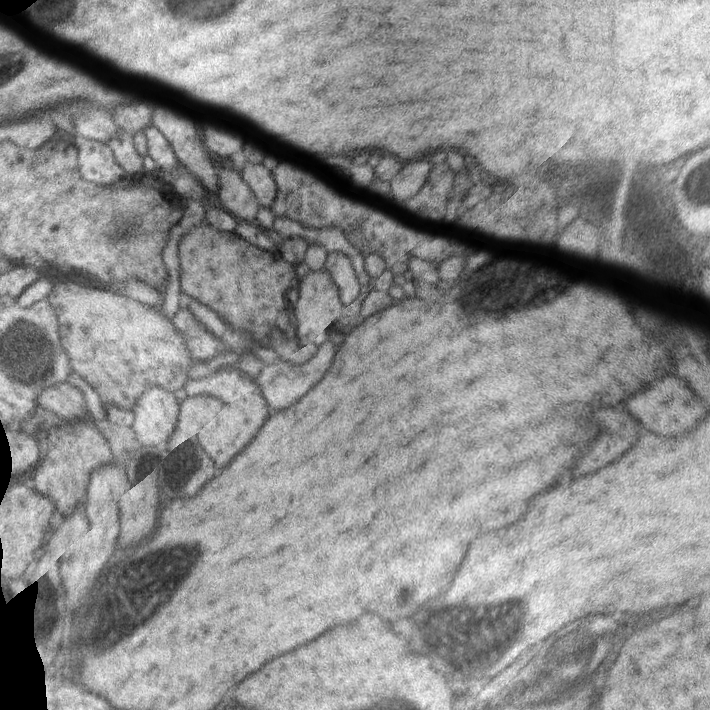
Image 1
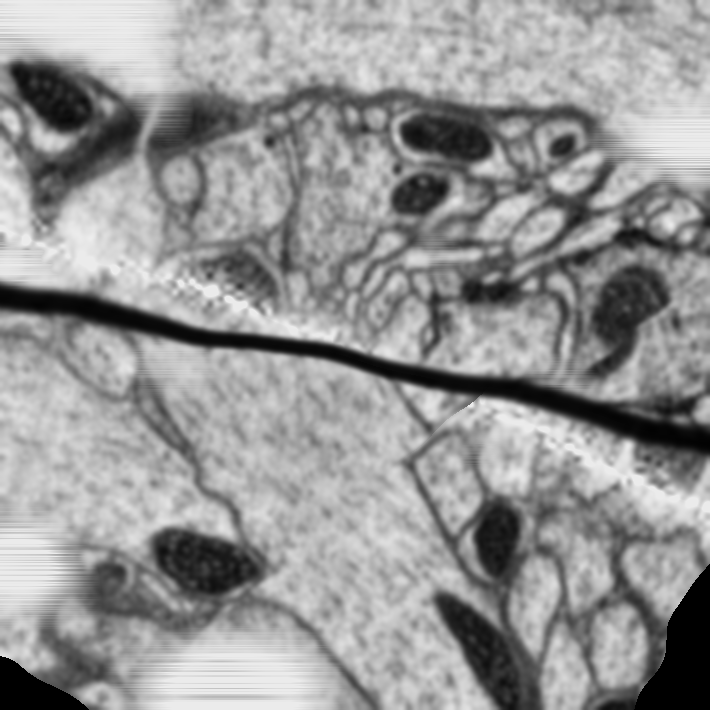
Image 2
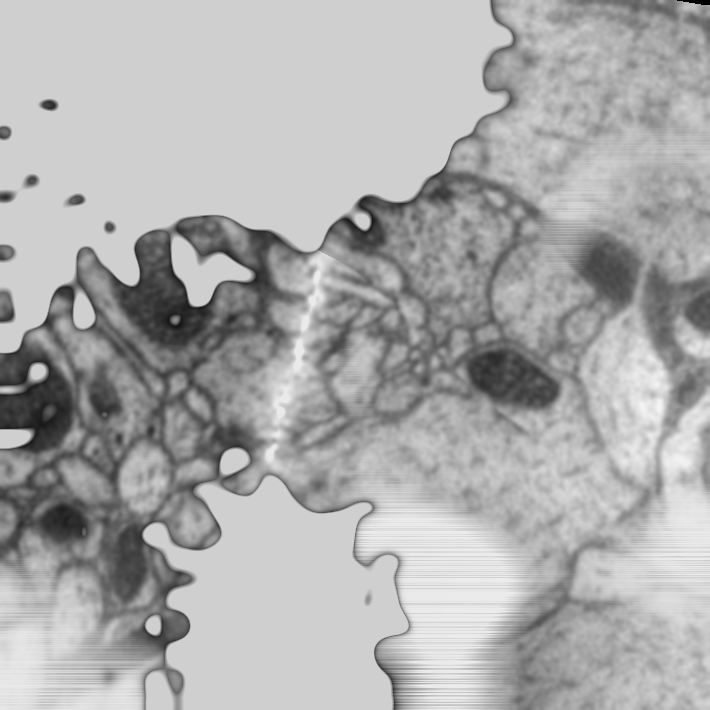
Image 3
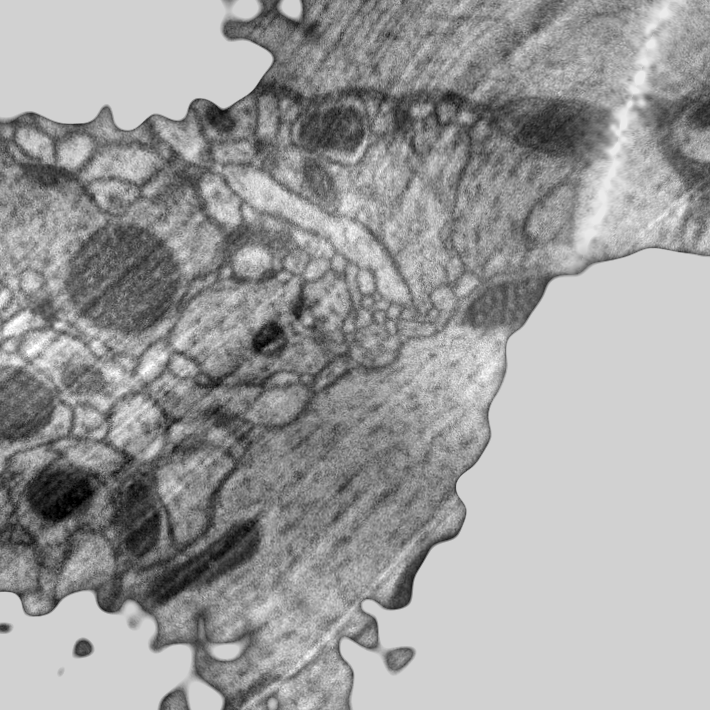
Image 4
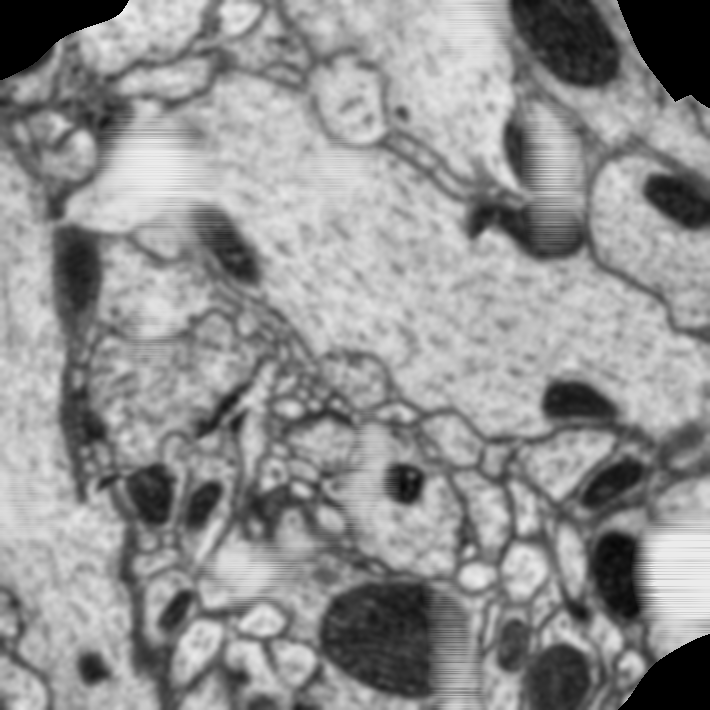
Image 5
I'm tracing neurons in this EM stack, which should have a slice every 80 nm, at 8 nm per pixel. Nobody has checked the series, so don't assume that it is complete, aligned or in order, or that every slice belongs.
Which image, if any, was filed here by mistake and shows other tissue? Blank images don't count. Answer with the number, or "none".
none

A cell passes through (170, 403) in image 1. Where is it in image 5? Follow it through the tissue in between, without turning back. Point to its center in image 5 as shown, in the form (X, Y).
(523, 567)

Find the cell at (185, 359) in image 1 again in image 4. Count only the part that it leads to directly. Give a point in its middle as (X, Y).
(81, 378)

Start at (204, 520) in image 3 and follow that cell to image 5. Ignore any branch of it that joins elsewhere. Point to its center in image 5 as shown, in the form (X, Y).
(557, 464)

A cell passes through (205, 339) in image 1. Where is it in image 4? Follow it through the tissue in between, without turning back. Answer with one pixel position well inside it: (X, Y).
(184, 402)

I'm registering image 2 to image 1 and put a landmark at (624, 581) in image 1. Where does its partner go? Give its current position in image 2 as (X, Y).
(85, 514)

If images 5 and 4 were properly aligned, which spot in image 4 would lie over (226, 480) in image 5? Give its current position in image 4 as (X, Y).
(323, 195)

